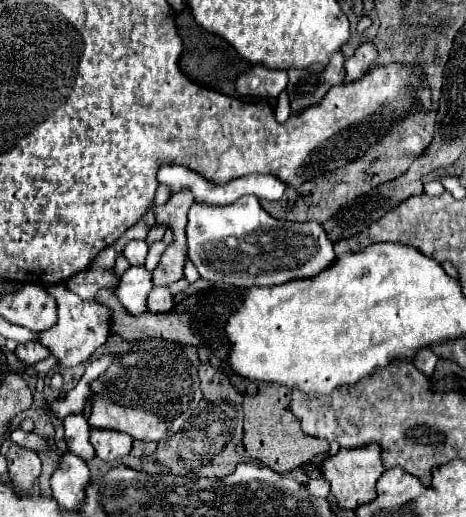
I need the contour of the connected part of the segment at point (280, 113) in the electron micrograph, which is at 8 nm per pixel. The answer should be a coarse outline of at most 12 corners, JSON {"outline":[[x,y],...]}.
{"outline":[[287,91],[277,99],[275,117],[279,123],[285,123],[291,115],[291,105]]}

